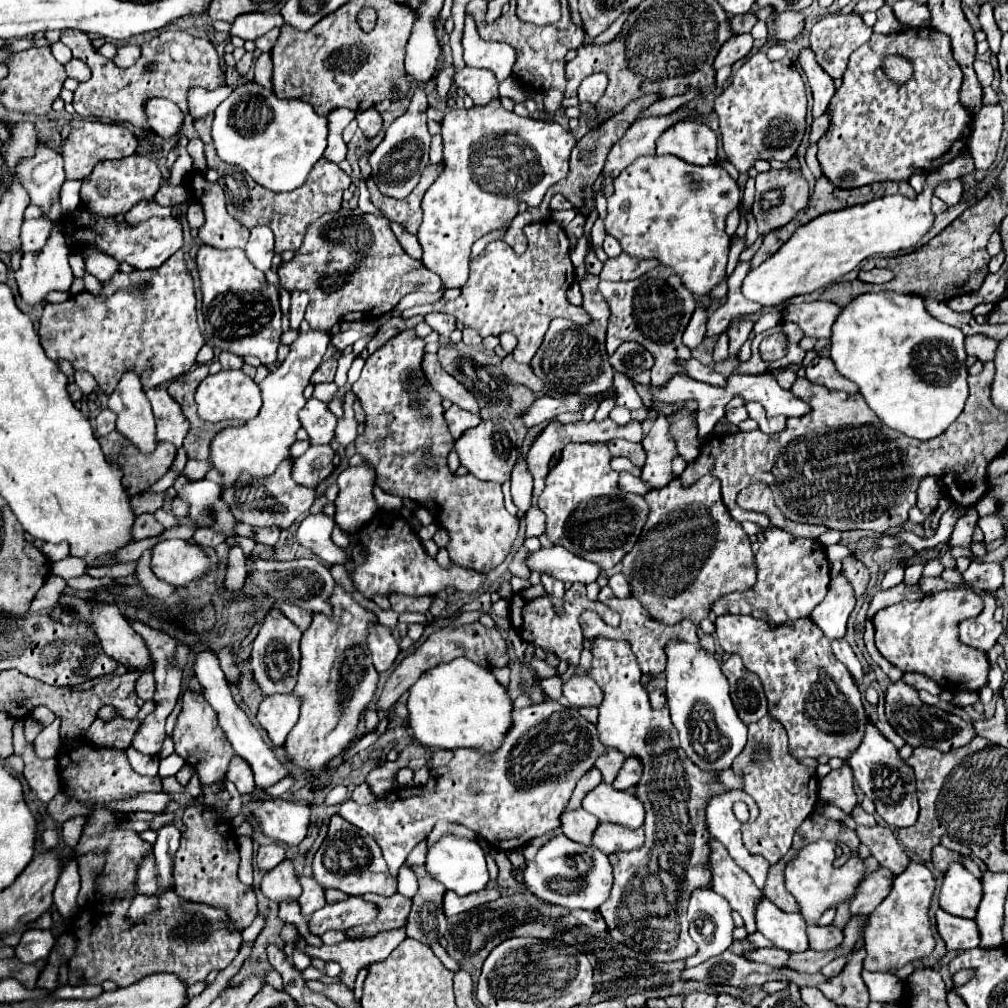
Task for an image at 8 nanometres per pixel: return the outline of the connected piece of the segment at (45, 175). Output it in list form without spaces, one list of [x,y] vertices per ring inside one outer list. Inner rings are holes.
[[[38,140],[34,156],[18,162],[16,176],[30,194],[30,204],[42,210],[42,218],[48,218],[52,204],[60,202],[60,188],[64,184],[62,154],[50,142]]]

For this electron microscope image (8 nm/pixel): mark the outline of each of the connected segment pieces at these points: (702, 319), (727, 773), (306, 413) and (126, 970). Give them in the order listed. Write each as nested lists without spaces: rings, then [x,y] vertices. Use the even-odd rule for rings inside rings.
[[[696,308],[682,340],[690,350],[694,350],[700,346],[704,336],[706,336],[706,312],[704,312],[704,308]]]
[[[731,769],[720,771],[719,781],[729,789],[742,789],[743,786],[742,778],[735,775]]]
[[[310,398],[306,406],[300,410],[300,422],[310,436],[310,446],[324,446],[334,440],[338,420],[330,412],[326,402]]]
[[[168,890],[160,896],[152,914],[138,922],[128,922],[126,912],[130,902],[132,898],[112,904],[90,904],[74,920],[78,948],[70,960],[70,984],[76,984],[76,974],[82,974],[88,984],[112,980],[118,986],[130,986],[156,972],[174,972],[186,984],[194,984],[204,980],[212,970],[224,970],[238,954],[242,936],[232,926],[228,928],[222,910],[184,902]]]

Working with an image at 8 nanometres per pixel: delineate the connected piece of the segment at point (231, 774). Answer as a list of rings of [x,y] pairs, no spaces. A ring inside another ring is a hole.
[[[232,756],[226,778],[230,782],[234,782],[238,792],[242,792],[242,794],[252,794],[254,792],[254,774],[252,774],[252,770],[250,770],[250,766],[244,758]]]

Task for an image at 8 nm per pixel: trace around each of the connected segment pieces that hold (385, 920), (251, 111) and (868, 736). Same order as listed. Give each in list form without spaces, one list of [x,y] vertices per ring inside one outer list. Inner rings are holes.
[[[396,892],[392,898],[384,898],[378,894],[364,894],[364,900],[374,902],[376,906],[380,906],[380,916],[366,924],[366,926],[356,926],[350,928],[346,932],[348,938],[362,938],[362,936],[374,936],[382,930],[392,930],[392,928],[400,928],[406,924],[406,918],[410,914],[410,898],[402,896],[400,892]]]
[[[244,82],[234,88],[234,92],[216,108],[214,124],[212,124],[212,138],[220,160],[228,164],[236,164],[244,168],[254,182],[272,190],[272,192],[290,192],[308,178],[314,164],[322,158],[326,144],[328,144],[328,122],[324,116],[318,116],[308,102],[298,98],[276,98],[270,88],[260,86],[258,82]],[[264,104],[270,108],[272,118],[264,130]]]
[[[870,718],[866,720],[864,738],[862,738],[858,750],[854,750],[854,754],[850,754],[850,758],[846,758],[846,762],[852,768],[854,780],[858,782],[862,792],[874,802],[876,812],[890,826],[906,828],[916,822],[918,800],[916,800],[916,786],[914,786],[912,768],[898,756],[898,748],[888,738],[884,738],[880,734],[880,730],[876,728],[876,724]]]

